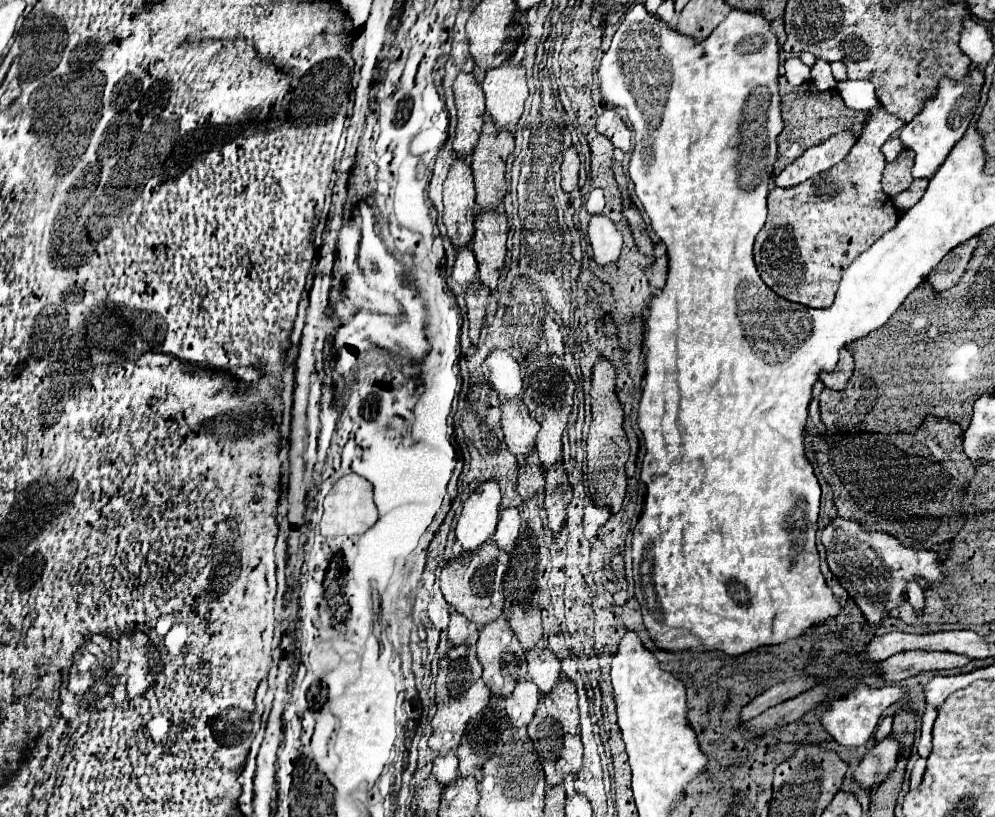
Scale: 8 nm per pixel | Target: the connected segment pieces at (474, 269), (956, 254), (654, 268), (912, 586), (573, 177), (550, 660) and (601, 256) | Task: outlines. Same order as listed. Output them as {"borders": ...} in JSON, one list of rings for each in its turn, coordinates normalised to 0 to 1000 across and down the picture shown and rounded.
{"borders":[[[[472,301],[460,304],[454,340],[456,343],[478,343],[480,340],[480,323],[478,323],[478,316]]],[[[977,289],[969,299],[957,304],[947,316],[947,321],[933,335],[933,345],[937,345],[937,350],[941,355],[957,353],[965,343],[965,338],[969,335],[969,330],[973,326],[973,318],[975,318],[981,301],[983,301],[983,289]]],[[[671,313],[659,316],[657,323],[651,328],[651,340],[653,340],[653,350],[657,355],[665,355],[669,348],[669,335],[671,335]]],[[[913,712],[911,720],[913,720],[913,734],[915,734],[915,739],[921,747],[927,749],[927,744],[929,744],[929,722],[923,717],[923,712]]],[[[573,179],[567,188],[567,198],[565,198],[565,233],[567,235],[575,235],[581,228],[581,208],[583,208],[583,196],[581,196],[581,186],[577,179]]],[[[537,791],[529,803],[531,827],[543,842],[545,849],[553,849],[557,837],[563,832],[563,810],[549,791]]],[[[595,264],[591,277],[591,291],[597,306],[597,318],[601,323],[619,321],[623,313],[623,284],[615,269],[607,264]]]]}

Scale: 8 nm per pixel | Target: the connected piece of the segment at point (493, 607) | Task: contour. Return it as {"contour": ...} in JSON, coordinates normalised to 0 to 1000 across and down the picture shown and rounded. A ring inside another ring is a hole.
{"contour":[[[488,663],[478,678],[464,678],[452,685],[442,700],[442,722],[448,737],[464,754],[474,759],[480,769],[501,759],[507,747],[507,717],[505,707],[511,698],[511,678],[503,676],[498,663]]]}

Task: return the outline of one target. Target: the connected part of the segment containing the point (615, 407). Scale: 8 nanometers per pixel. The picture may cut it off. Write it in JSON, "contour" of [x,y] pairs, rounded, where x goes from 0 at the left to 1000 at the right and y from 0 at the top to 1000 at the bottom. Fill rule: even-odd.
{"contour":[[[603,436],[595,450],[595,519],[589,536],[589,568],[591,568],[591,600],[599,617],[613,619],[615,627],[621,627],[629,605],[631,583],[627,568],[631,563],[631,539],[627,529],[627,504],[619,482],[619,450],[611,438]]]}

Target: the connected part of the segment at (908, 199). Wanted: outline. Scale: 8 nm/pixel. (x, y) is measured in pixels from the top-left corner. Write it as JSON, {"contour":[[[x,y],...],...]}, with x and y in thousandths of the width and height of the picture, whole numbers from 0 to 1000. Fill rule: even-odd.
{"contour":[[[921,218],[913,233],[905,235],[901,242],[898,242],[898,252],[903,257],[913,257],[917,255],[919,250],[923,250],[923,245],[929,240],[931,235],[931,228],[933,228],[933,218]]]}

